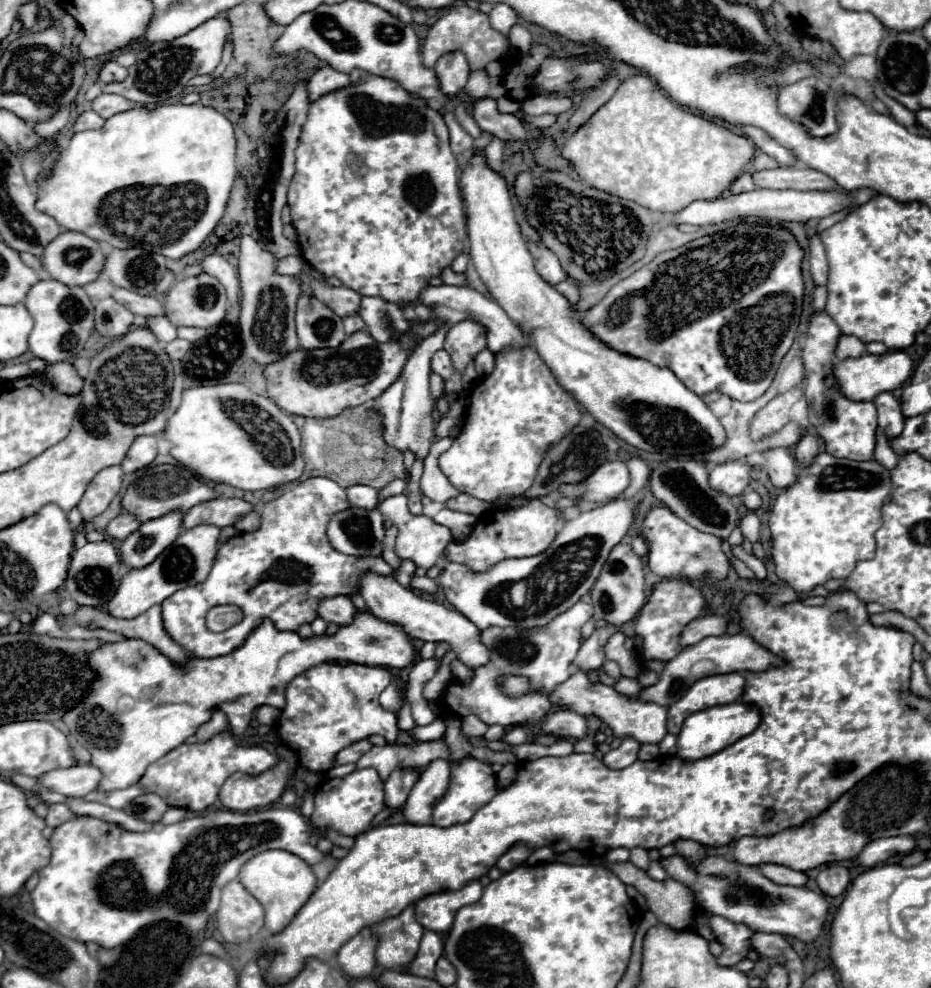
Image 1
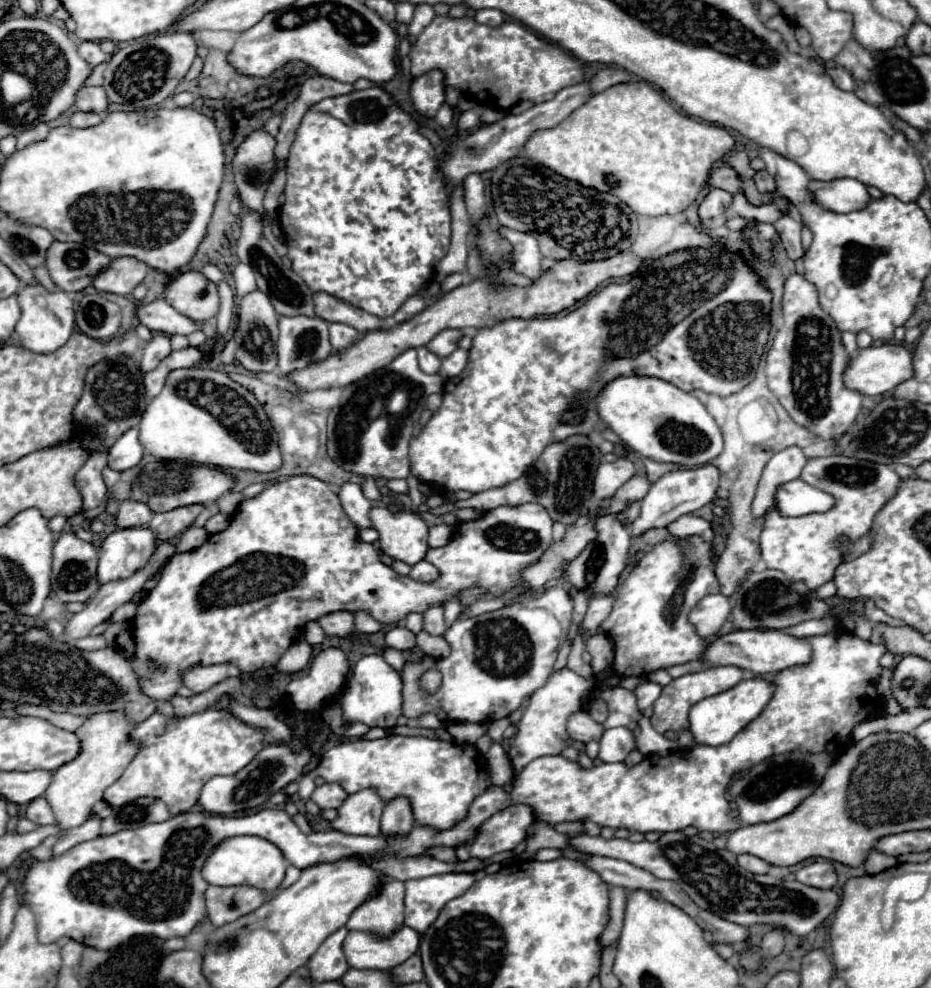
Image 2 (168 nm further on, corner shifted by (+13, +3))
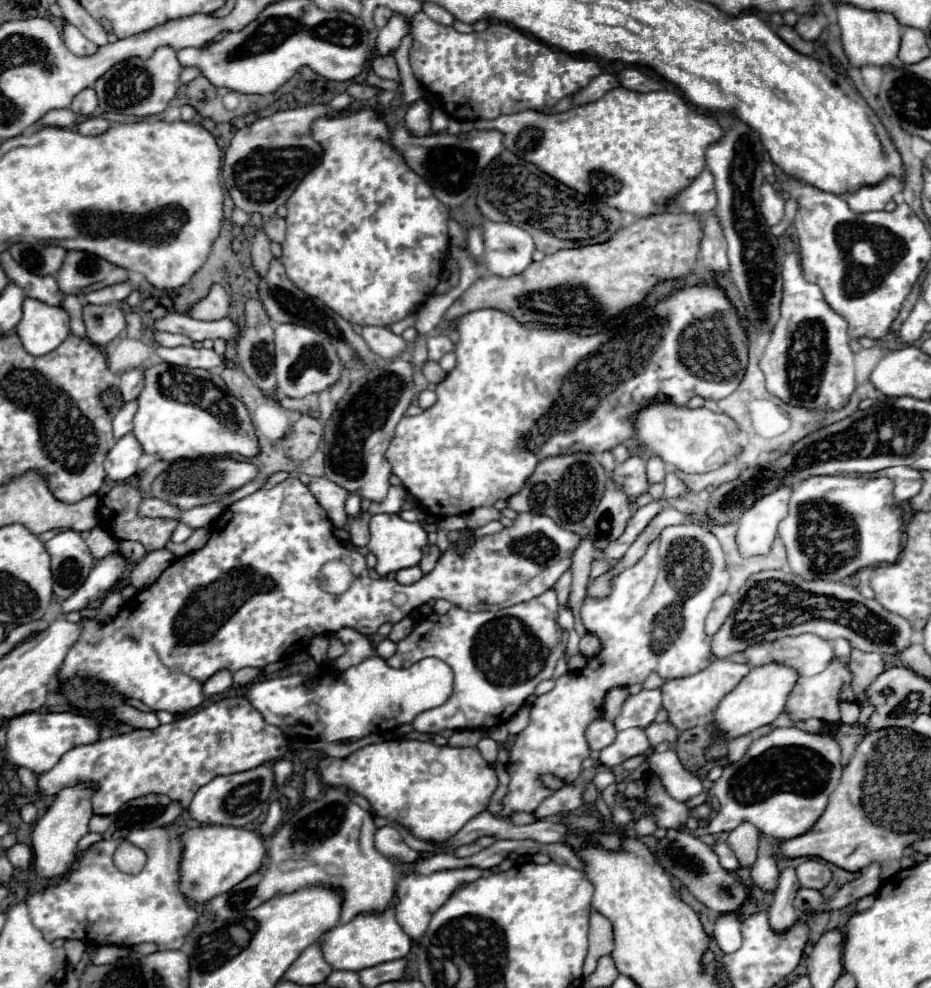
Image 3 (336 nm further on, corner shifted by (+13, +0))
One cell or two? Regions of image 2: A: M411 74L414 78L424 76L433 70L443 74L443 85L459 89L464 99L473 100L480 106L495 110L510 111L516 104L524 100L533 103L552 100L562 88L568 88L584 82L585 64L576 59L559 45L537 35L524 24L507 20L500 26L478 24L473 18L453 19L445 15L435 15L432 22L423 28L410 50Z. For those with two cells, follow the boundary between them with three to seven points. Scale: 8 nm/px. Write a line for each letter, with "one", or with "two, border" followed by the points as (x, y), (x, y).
A: one

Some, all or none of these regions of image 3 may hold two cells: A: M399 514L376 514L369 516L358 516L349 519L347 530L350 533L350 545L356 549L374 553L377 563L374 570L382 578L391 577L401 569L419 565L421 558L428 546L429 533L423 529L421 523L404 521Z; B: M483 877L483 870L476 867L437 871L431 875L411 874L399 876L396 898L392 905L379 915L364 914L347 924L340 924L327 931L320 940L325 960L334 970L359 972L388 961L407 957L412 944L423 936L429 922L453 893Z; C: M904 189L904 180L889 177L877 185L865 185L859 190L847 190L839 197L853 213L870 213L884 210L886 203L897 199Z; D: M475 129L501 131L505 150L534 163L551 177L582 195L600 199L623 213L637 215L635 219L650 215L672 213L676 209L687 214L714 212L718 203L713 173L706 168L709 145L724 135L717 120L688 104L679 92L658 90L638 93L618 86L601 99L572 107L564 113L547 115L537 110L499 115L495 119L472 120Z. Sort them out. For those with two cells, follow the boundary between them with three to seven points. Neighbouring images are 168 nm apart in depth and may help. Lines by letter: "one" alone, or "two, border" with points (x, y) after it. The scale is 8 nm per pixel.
A: two, border (368, 519), (369, 538), (365, 546), (366, 548)
B: two, border (397, 897), (394, 904), (395, 920), (414, 941)
C: one
D: two, border (705, 167), (673, 198), (676, 208)

